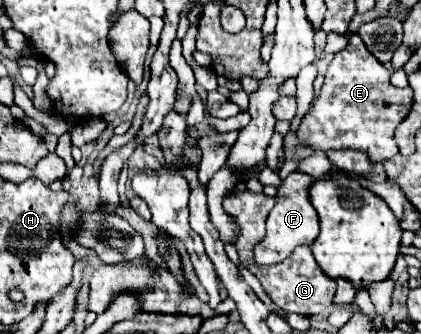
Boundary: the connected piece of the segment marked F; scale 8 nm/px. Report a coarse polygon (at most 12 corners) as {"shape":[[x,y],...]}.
{"shape":[[293,171],[277,191],[259,265],[281,263],[317,239],[313,177]]}

